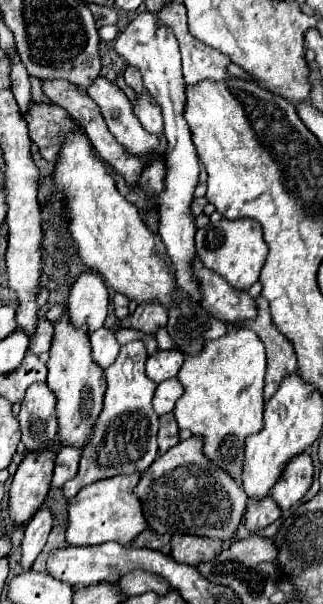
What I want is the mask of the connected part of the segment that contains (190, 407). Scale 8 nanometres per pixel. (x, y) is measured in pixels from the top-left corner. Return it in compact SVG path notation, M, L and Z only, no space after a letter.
M229 324L229 334L209 340L199 356L185 356L185 362L177 374L185 392L177 400L173 410L179 428L187 428L193 436L203 438L203 454L233 480L241 484L241 474L245 466L245 438L261 432L263 428L263 376L265 376L265 350L259 336L247 328L235 328Z

